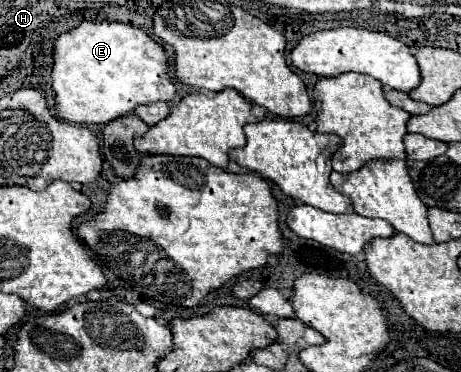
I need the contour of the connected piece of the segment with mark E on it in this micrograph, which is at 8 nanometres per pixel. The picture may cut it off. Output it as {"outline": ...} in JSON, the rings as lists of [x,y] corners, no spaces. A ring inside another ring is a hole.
{"outline":[[[82,22],[78,28],[64,32],[56,44],[54,44],[54,68],[52,68],[52,90],[56,92],[56,116],[60,120],[66,122],[74,122],[74,124],[108,124],[120,116],[128,116],[132,114],[140,104],[152,104],[152,102],[170,102],[176,96],[176,86],[172,82],[170,72],[170,60],[166,56],[166,50],[162,44],[158,44],[156,40],[152,40],[144,30],[134,28],[130,24],[122,24],[122,22]]]}

